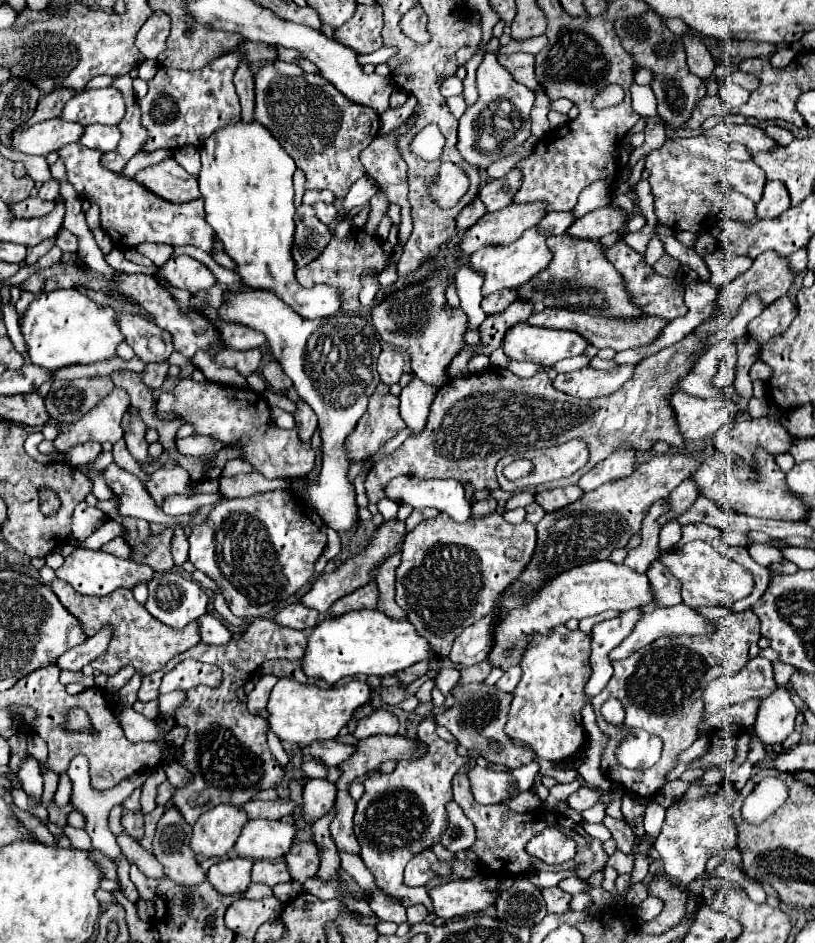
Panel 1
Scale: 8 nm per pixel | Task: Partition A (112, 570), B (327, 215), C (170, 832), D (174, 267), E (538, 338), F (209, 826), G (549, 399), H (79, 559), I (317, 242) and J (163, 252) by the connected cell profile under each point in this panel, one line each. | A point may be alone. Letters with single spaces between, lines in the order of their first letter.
A H
B
C
D
E
F
G
I
J

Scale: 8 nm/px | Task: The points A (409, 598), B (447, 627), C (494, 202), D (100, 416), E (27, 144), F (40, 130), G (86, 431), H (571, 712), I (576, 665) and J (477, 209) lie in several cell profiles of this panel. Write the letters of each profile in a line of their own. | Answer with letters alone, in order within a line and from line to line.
A B
C
D G
E F
H I
J

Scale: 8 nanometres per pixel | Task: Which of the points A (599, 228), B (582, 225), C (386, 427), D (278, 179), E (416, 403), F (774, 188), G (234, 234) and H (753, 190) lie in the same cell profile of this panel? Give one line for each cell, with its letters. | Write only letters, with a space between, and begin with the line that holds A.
A B
C
D G
E
F
H

